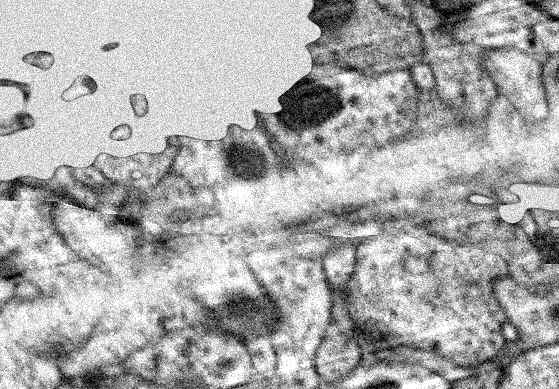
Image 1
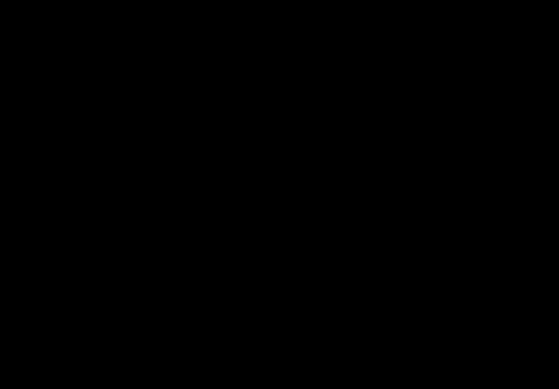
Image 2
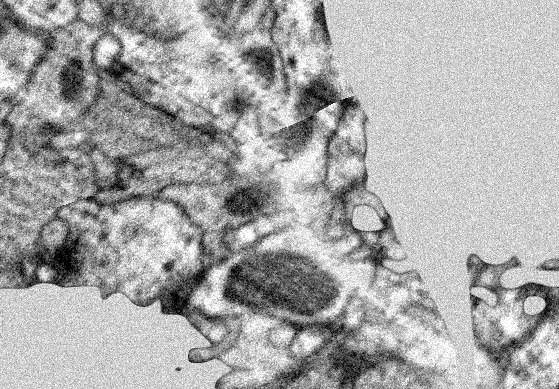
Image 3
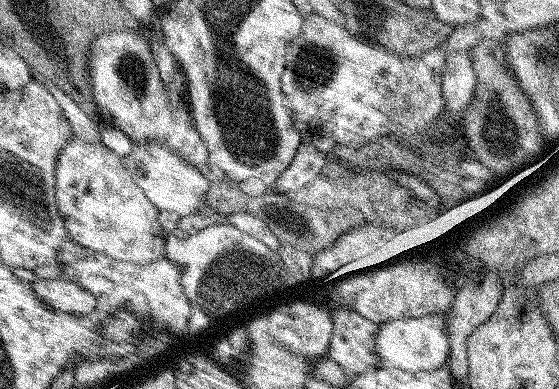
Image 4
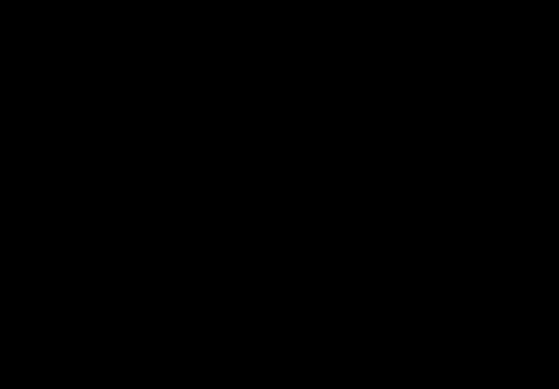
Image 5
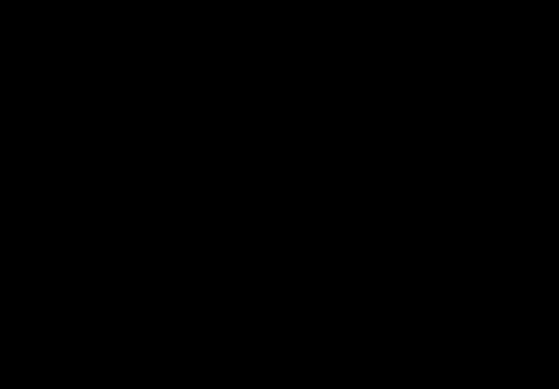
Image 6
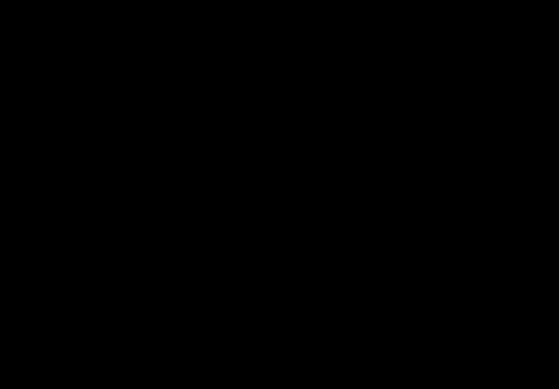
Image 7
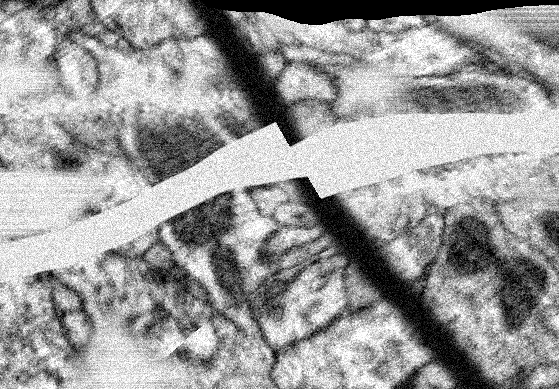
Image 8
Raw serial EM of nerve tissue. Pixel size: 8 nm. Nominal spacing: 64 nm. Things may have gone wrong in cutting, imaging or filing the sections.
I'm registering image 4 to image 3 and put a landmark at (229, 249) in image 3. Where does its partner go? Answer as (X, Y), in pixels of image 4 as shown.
(292, 270)

